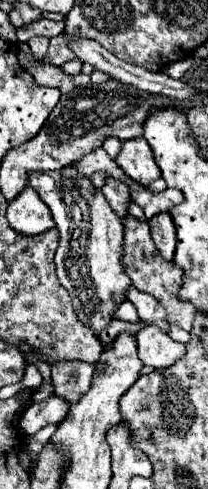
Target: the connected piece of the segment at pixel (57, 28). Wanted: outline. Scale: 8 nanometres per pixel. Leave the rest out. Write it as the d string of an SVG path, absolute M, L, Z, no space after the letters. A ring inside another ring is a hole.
M41 18L39 22L35 22L33 26L27 26L25 30L17 32L19 42L27 42L33 36L45 36L45 38L53 38L57 34L63 34L63 22L53 22L47 18Z

